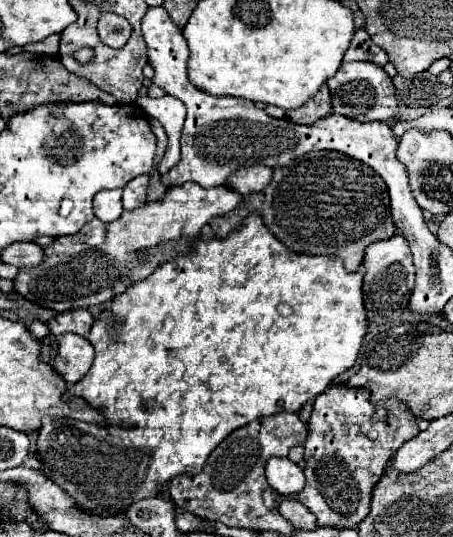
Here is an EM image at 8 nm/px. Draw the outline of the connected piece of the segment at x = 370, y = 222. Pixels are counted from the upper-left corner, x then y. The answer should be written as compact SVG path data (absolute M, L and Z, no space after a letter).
M323 150L309 152L289 166L275 166L269 186L261 192L247 194L227 216L209 222L215 236L227 236L251 212L263 216L265 226L293 252L339 256L347 272L357 272L363 264L365 248L371 242L391 238L395 224L391 220L389 194L383 178L351 156Z

